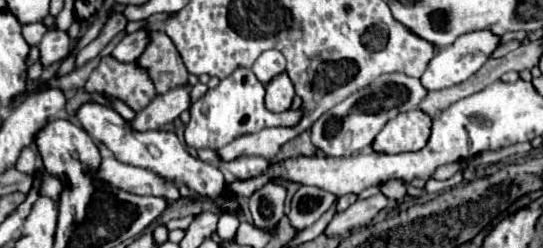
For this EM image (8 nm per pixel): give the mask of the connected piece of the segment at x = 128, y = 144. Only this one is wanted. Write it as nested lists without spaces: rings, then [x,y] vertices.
[[[87,102],[81,104],[77,110],[77,120],[83,126],[83,130],[87,130],[87,134],[99,142],[105,144],[119,162],[123,164],[131,164],[131,166],[139,166],[139,168],[147,168],[151,172],[155,172],[157,176],[171,180],[175,184],[185,184],[187,188],[191,188],[197,196],[207,198],[215,204],[219,204],[221,212],[231,212],[231,214],[239,214],[241,212],[241,204],[239,198],[233,196],[227,190],[227,180],[221,174],[221,170],[209,162],[201,162],[199,158],[193,158],[177,140],[177,136],[173,132],[163,132],[163,130],[151,130],[151,132],[135,132],[131,130],[131,126],[127,124],[127,120],[123,120],[113,108],[103,106],[103,104],[95,104],[95,102]]]

